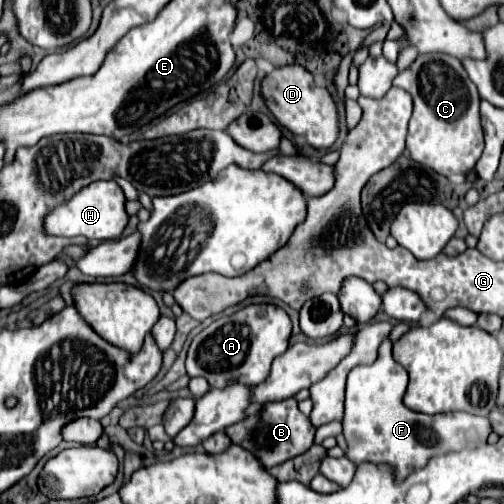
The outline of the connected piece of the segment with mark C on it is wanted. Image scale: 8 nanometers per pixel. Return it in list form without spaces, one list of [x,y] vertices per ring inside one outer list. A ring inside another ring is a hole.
[[[442,52],[418,54],[418,58],[406,70],[402,70],[392,84],[404,88],[414,98],[414,114],[410,118],[406,138],[406,150],[410,152],[410,158],[442,176],[464,174],[472,170],[484,150],[478,112],[480,96],[460,60]]]

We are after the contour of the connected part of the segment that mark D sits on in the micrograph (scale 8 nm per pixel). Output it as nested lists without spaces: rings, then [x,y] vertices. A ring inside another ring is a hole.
[[[298,64],[276,68],[262,80],[262,96],[274,118],[292,134],[304,136],[312,148],[328,150],[338,140],[340,118],[336,102],[326,88],[314,86],[314,78],[306,68]]]

